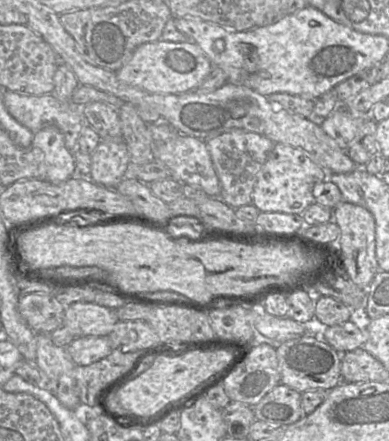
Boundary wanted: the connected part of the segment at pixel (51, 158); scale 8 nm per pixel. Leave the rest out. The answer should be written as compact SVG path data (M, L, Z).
M48 125L34 133L32 147L39 148L44 153L46 181L58 183L72 177L76 168L74 156L66 148L64 136L56 126Z

